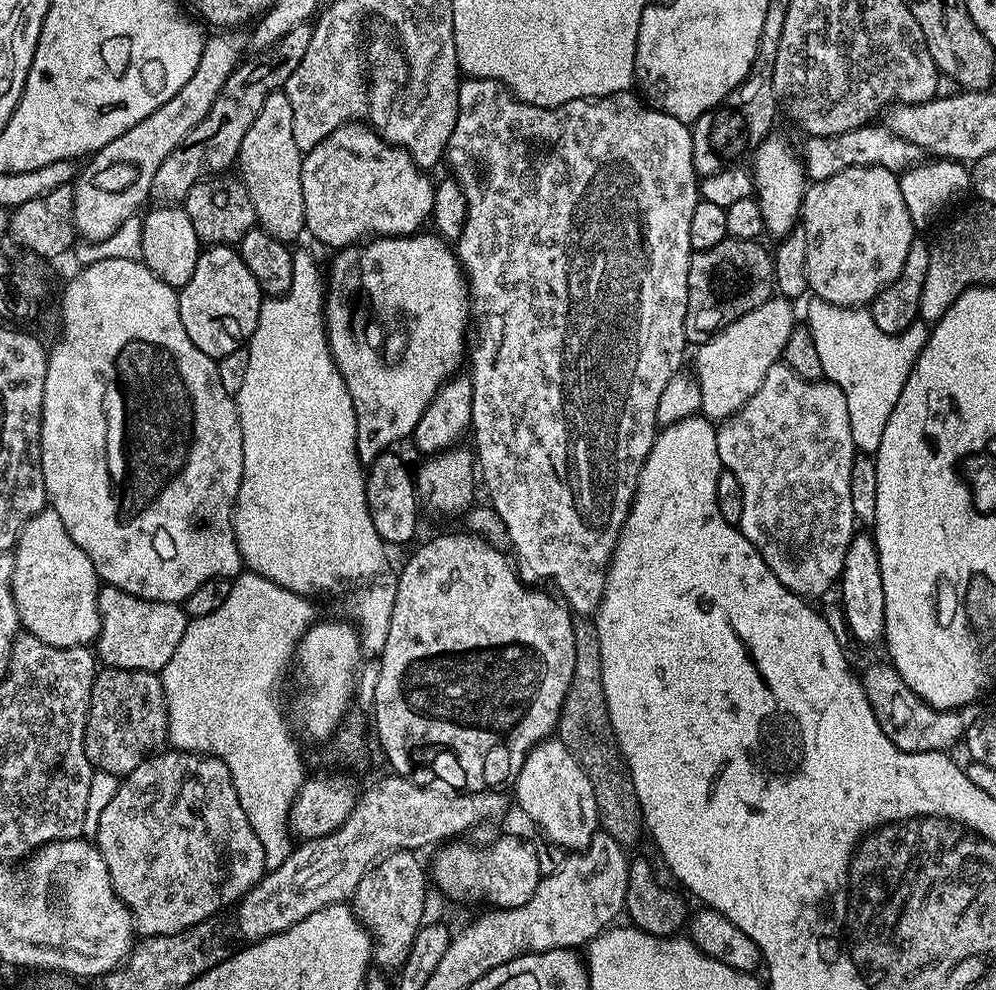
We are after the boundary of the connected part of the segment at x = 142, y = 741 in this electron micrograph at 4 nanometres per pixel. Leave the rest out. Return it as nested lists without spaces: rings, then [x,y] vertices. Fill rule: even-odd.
[[[101,667],[90,694],[84,735],[86,758],[93,769],[117,778],[129,776],[150,754],[163,749],[167,740],[168,707],[159,675],[129,668]]]

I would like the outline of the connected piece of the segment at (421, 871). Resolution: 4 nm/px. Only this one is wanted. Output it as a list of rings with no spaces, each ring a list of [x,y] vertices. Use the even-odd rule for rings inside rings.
[[[415,851],[390,852],[368,869],[358,882],[350,907],[372,937],[375,967],[399,970],[410,954],[410,946],[420,929],[424,916],[424,891],[430,888],[426,868],[420,865]]]

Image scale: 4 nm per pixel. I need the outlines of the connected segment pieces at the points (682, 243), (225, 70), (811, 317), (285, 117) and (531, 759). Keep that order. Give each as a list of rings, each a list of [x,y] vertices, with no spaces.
[[[464,78],[461,79],[460,89],[458,90],[458,118],[454,122],[454,134],[450,134],[450,142],[446,149],[446,164],[452,167],[451,175],[459,181],[467,204],[465,222],[459,239],[455,241],[454,251],[468,281],[470,324],[474,332],[476,328],[476,345],[473,348],[471,345],[470,348],[470,360],[472,356],[472,369],[470,369],[472,377],[472,426],[470,432],[473,437],[476,435],[474,455],[478,461],[478,476],[483,487],[484,484],[488,487],[488,496],[492,499],[489,500],[490,507],[496,511],[498,518],[502,518],[502,522],[506,522],[506,530],[510,530],[512,552],[518,564],[518,559],[520,559],[521,565],[519,564],[519,567],[521,569],[524,567],[530,575],[537,576],[538,579],[545,580],[548,584],[553,584],[561,592],[559,595],[562,597],[563,603],[573,613],[592,614],[599,608],[600,599],[604,597],[604,587],[608,577],[608,563],[612,561],[620,531],[626,522],[628,511],[632,508],[632,499],[636,493],[636,483],[640,477],[640,471],[650,454],[652,443],[656,441],[658,435],[656,422],[658,398],[662,398],[662,390],[666,390],[666,382],[670,382],[670,378],[681,371],[683,365],[680,363],[684,360],[684,348],[686,349],[684,327],[686,326],[686,306],[688,305],[688,267],[693,254],[690,246],[690,218],[694,215],[694,206],[698,199],[698,177],[692,165],[692,133],[685,121],[674,118],[658,108],[649,106],[632,90],[615,92],[609,96],[595,96],[593,100],[566,102],[557,108],[543,108],[542,106],[527,104],[525,100],[520,100],[509,88],[496,80]]]
[[[213,31],[213,36],[205,39],[202,58],[198,58],[198,66],[194,74],[190,74],[190,82],[186,82],[170,102],[158,106],[158,110],[142,118],[142,122],[130,126],[126,134],[114,138],[114,142],[100,149],[85,163],[89,164],[76,176],[72,188],[76,231],[85,241],[110,238],[127,219],[145,207],[144,199],[149,199],[158,166],[162,166],[170,150],[174,150],[174,146],[178,146],[182,138],[186,138],[186,134],[194,130],[206,114],[210,114],[210,106],[214,106],[214,98],[222,94],[226,78],[240,67],[245,55],[244,47],[247,49],[250,44],[249,37],[240,32],[243,31]]]
[[[809,299],[806,326],[814,338],[818,358],[822,362],[824,379],[836,384],[846,394],[846,410],[850,410],[850,434],[860,454],[875,454],[882,442],[882,433],[906,378],[910,378],[913,366],[918,362],[928,341],[929,325],[917,322],[897,336],[882,334],[874,326],[871,311],[863,307],[843,308],[825,300]]]
[[[283,90],[270,93],[266,102],[262,102],[262,110],[258,110],[258,118],[254,118],[254,126],[246,130],[246,138],[242,138],[238,157],[239,168],[239,179],[244,181],[244,188],[250,194],[259,227],[265,228],[274,238],[285,242],[292,242],[299,232],[305,231],[306,202],[302,202],[302,153],[298,142],[294,142],[294,110],[290,107],[290,98]]]
[[[558,738],[541,740],[528,752],[526,762],[514,781],[520,808],[536,823],[535,827],[551,838],[559,848],[585,848],[598,831],[594,786]]]

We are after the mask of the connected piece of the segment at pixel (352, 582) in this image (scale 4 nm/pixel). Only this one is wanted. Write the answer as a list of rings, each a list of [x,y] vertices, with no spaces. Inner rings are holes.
[[[293,251],[292,261],[294,262],[294,278],[288,293],[285,296],[273,296],[261,303],[258,326],[254,330],[252,339],[246,345],[248,353],[252,356],[252,361],[250,366],[246,366],[246,378],[242,382],[242,390],[238,390],[238,394],[234,397],[236,408],[240,411],[244,469],[242,470],[240,489],[236,495],[236,506],[232,510],[232,525],[236,531],[241,561],[246,562],[247,567],[255,570],[262,578],[270,578],[270,582],[309,598],[348,596],[348,612],[350,615],[356,616],[354,622],[360,633],[361,651],[365,655],[378,656],[385,648],[386,637],[389,634],[390,616],[393,614],[396,588],[388,588],[388,592],[364,592],[364,588],[368,588],[368,584],[372,584],[372,580],[376,580],[376,576],[387,576],[391,572],[386,556],[388,550],[381,536],[374,529],[373,519],[370,518],[369,506],[366,502],[366,490],[364,489],[366,472],[361,467],[360,459],[356,453],[356,415],[352,399],[346,390],[346,382],[342,382],[342,374],[328,351],[328,334],[324,327],[326,280],[322,275],[322,268],[320,272],[315,258],[310,253]]]

